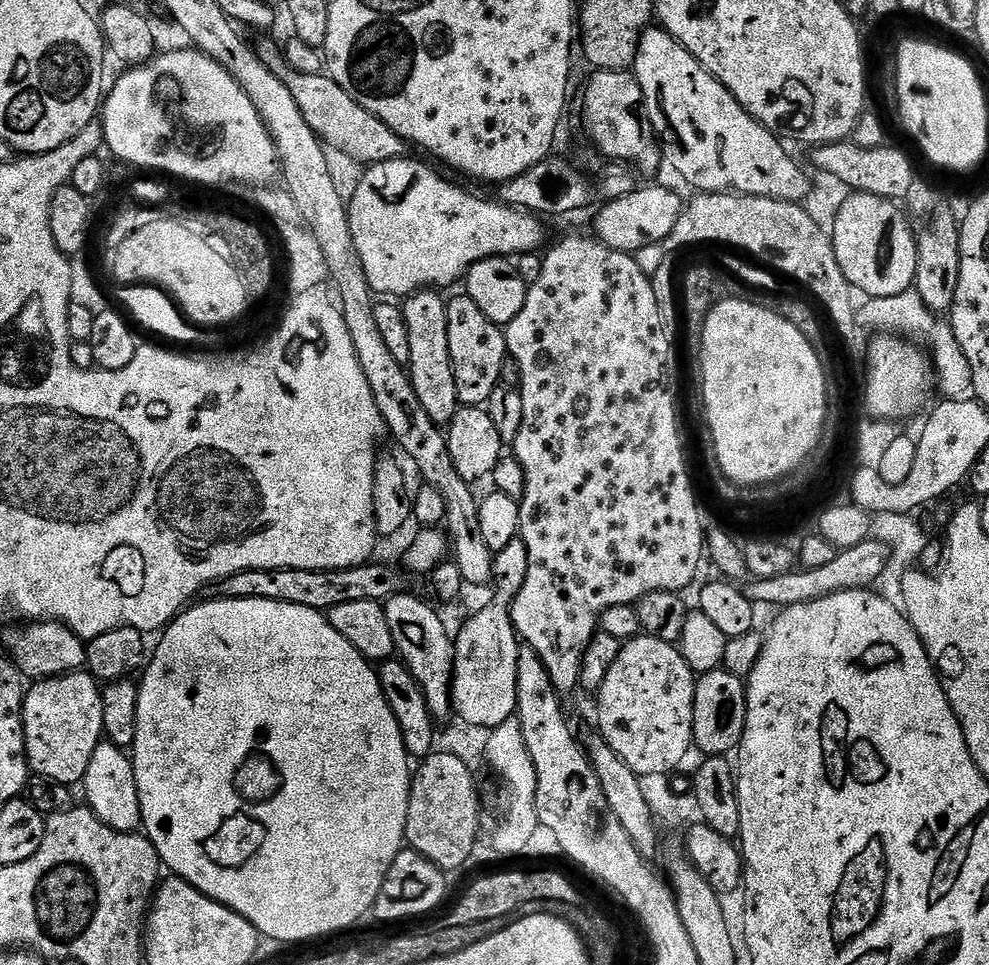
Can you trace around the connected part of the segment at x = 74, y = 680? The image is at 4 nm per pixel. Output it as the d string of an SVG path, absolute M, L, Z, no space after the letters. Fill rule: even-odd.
M87 670L68 672L49 680L35 681L24 693L24 709L20 720L24 724L24 749L28 755L28 767L37 777L53 785L76 784L83 781L86 766L94 758L94 750L102 742L104 723L102 722L102 688L95 676Z

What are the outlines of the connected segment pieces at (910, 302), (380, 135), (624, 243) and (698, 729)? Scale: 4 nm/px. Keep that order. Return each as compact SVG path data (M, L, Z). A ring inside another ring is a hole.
M914 286L903 291L902 294L891 295L890 298L869 297L863 302L864 304L861 303L857 307L855 316L855 322L858 323L861 331L874 330L873 332L880 334L901 334L924 342L931 354L938 390L942 392L940 394L947 399L961 399L971 391L970 362L954 335L951 323L945 317L929 309Z
M264 40L258 53L270 71L288 87L290 94L294 94L294 102L298 102L298 110L302 110L302 118L306 118L306 126L314 130L314 134L333 153L341 152L352 160L361 160L364 166L380 164L384 160L398 160L405 155L405 141L401 140L386 122L382 122L374 114L370 114L338 82L334 82L327 74L298 74L288 64L287 55L272 40Z
M637 187L635 192L626 194L626 198L607 201L599 209L601 212L596 216L595 239L614 250L629 254L635 254L651 244L663 245L674 228L674 222L680 217L681 207L679 194L668 188Z
M718 667L712 672L705 672L697 679L694 690L694 722L692 723L692 742L697 749L704 751L705 757L727 757L728 752L735 753L740 746L740 739L746 726L746 710L748 709L748 689L745 681L739 676Z

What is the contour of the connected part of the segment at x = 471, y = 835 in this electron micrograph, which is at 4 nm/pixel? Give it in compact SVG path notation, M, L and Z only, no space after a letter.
M433 751L432 755L425 756L419 761L420 769L415 769L412 778L412 789L410 790L410 802L408 803L408 813L406 814L406 830L404 831L404 839L407 847L411 851L422 854L430 863L436 864L445 873L451 874L455 868L460 868L472 856L472 851L476 848L476 835L480 832L480 792L476 789L476 776L471 772L473 770L470 764L461 758L456 758L452 754L442 753L440 751Z

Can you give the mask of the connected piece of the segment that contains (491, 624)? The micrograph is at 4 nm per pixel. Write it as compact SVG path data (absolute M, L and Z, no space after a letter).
M507 599L484 607L455 635L452 707L461 723L493 729L515 715L520 649Z

